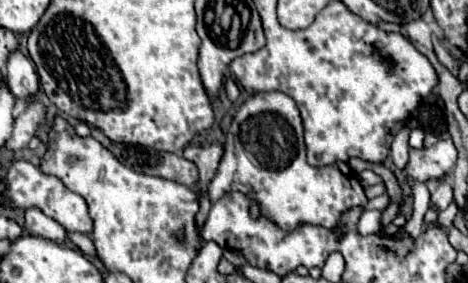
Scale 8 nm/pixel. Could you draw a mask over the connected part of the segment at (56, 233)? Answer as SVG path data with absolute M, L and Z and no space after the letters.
M39 208L25 210L25 226L31 234L37 234L41 238L47 238L59 244L65 240L65 228L57 220L43 214Z

